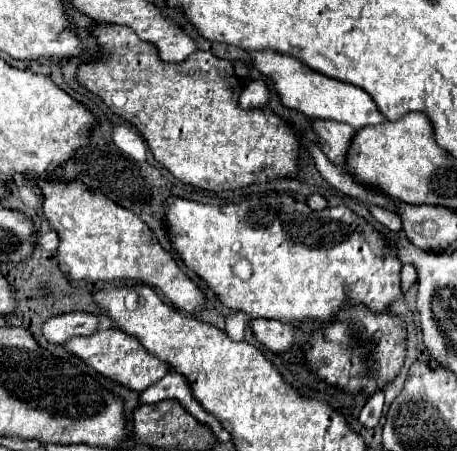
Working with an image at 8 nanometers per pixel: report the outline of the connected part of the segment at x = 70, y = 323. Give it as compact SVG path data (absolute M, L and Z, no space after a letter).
M69 312L53 316L43 324L43 334L49 342L65 344L73 336L89 336L99 328L99 318L89 312Z

